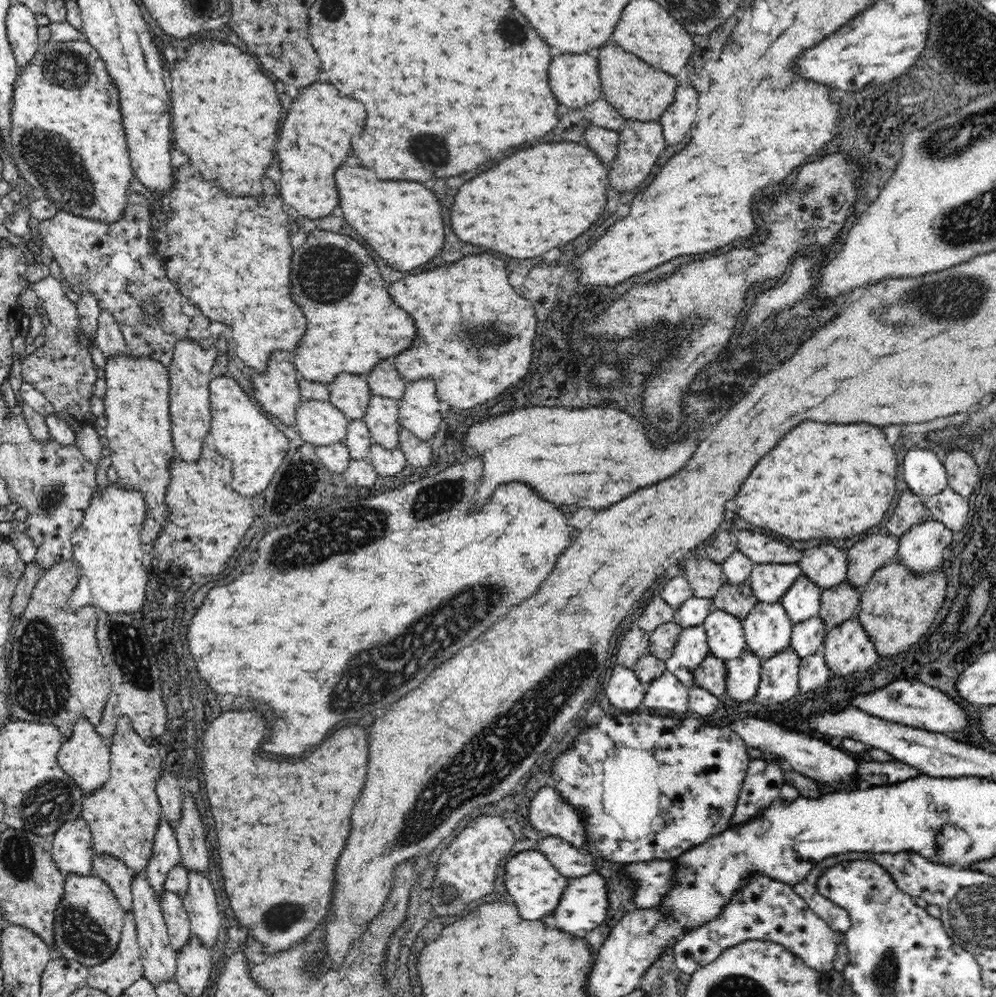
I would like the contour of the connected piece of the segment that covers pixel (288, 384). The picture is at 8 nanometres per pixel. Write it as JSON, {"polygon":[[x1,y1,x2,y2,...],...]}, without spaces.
{"polygon":[[274,350,264,373,248,371,254,397,264,411,277,416,288,427,295,427,296,406,302,401,300,376,293,365,292,354]]}

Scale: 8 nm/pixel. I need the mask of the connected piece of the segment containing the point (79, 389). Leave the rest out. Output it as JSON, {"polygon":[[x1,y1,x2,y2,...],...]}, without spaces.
{"polygon":[[49,275,38,282,30,283,30,287,44,300,50,323,42,329,44,344,21,358,22,377,24,382,32,384,46,396,53,406,53,413,76,434,90,426,90,399,98,380,95,362,88,347,78,341,81,332,78,313,75,304,66,297,60,280]]}

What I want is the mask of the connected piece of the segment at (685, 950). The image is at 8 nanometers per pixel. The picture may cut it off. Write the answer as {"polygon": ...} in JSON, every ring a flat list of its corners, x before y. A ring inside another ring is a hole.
{"polygon":[[753,877,724,906,724,912,718,919,686,932,672,946,676,966,687,975,693,975,704,965,716,960,721,952,744,940,770,940,781,944,784,948,791,949,810,968,826,973,833,968,838,945,829,924,811,910,792,886,766,877]]}

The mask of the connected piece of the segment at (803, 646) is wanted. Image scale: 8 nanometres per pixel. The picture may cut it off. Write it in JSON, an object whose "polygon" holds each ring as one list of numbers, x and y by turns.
{"polygon":[[819,616,798,622,791,632,790,647,795,649,800,658,812,656,822,651,827,632,828,628]]}

